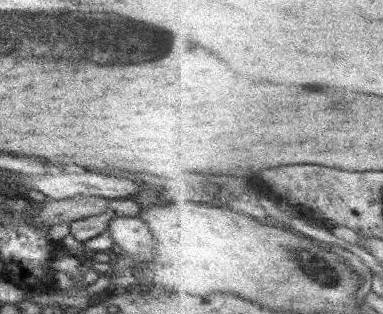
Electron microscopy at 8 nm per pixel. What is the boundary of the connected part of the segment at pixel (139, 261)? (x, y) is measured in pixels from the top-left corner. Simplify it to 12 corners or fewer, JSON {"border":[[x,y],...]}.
{"border":[[139,216],[114,217],[106,229],[132,267],[111,277],[117,288],[152,262],[155,239]]}

